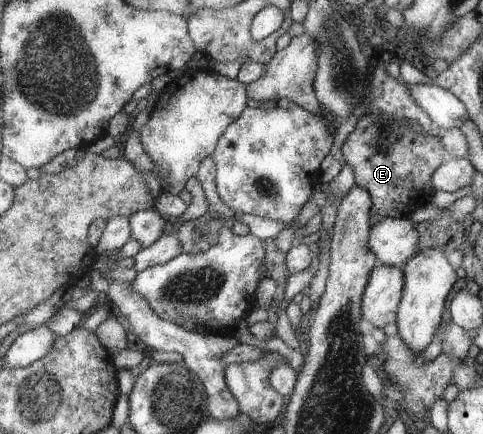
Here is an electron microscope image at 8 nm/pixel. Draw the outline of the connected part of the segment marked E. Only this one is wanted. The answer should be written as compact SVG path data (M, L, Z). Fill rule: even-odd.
M371 114L361 116L355 129L348 135L342 146L342 155L348 165L353 167L356 186L365 189L372 198L371 226L378 225L386 218L409 218L409 213L418 207L427 205L434 193L431 179L433 173L446 163L446 148L439 136L433 136L423 129L415 131L407 120L381 116L375 119Z

